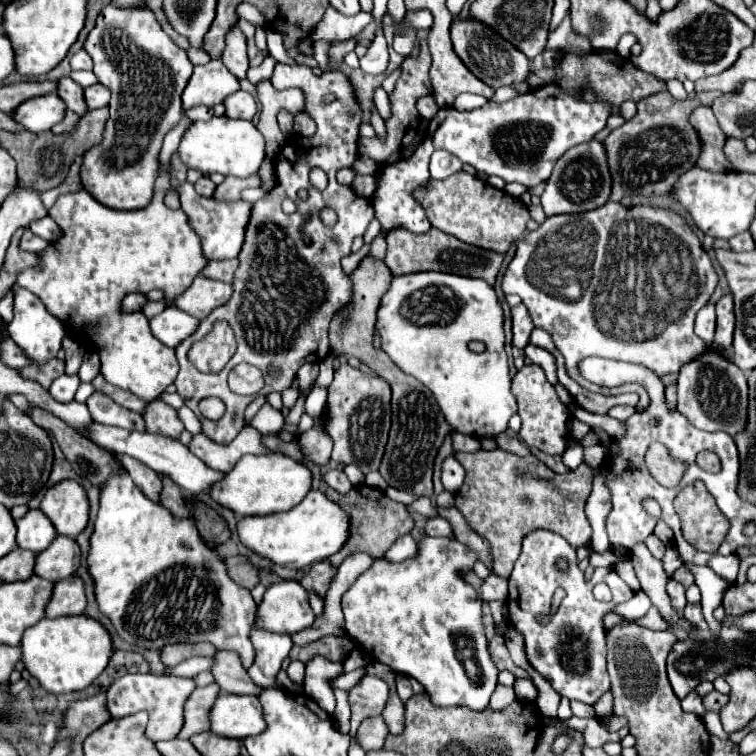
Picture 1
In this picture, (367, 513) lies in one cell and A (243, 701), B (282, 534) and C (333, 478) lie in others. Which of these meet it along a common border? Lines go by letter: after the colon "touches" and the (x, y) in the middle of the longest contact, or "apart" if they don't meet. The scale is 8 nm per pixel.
A: apart
B: touches (349, 521)
C: touches (338, 491)

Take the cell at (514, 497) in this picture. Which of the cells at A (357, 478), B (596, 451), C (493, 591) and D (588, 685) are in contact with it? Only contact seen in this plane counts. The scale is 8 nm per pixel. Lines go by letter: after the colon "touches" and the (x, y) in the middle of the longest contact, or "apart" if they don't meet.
A: apart
B: touches (589, 465)
C: touches (498, 575)
D: touches (537, 530)

